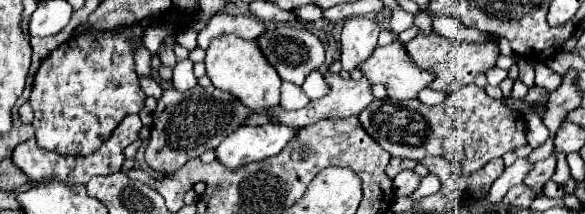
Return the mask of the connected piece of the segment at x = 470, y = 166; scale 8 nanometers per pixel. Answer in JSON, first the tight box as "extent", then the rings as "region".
{"extent":[359,83,527,173],"region":[[[475,83],[447,93],[439,105],[423,105],[417,99],[391,99],[373,101],[359,113],[359,123],[387,153],[393,157],[407,157],[421,161],[427,155],[441,155],[465,173],[479,171],[487,161],[503,157],[515,147],[527,145],[523,113],[509,109],[501,99],[489,97]]]}

